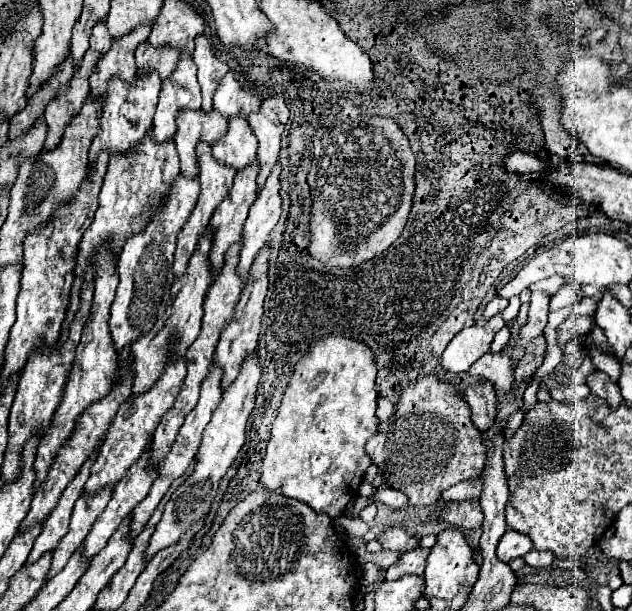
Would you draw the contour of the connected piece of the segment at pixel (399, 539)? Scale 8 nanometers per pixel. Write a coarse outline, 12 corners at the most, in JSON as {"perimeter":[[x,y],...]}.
{"perimeter":[[388,528],[378,538],[384,550],[408,552],[418,538],[404,528]]}

